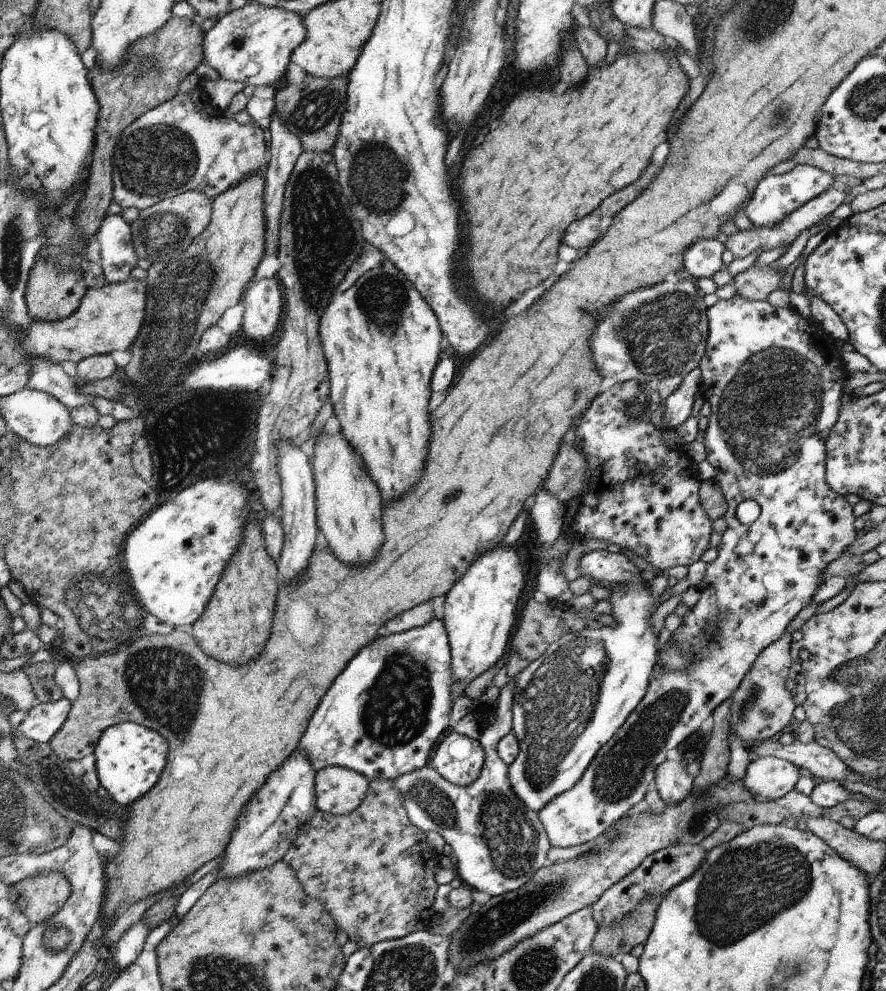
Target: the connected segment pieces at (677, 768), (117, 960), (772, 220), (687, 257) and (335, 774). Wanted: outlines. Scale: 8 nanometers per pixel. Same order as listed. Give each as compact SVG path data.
M667 760L655 768L656 776L653 787L666 806L684 802L693 791L694 779L686 771L686 764L681 760Z
M138 921L122 934L114 949L115 954L112 955L113 957L110 960L117 965L120 972L126 970L130 964L134 964L144 948L149 932L150 930L148 930L148 926L144 922Z
M797 165L786 174L764 176L760 184L754 188L754 194L748 201L748 206L744 208L744 212L756 228L772 228L774 224L780 224L786 216L804 206L809 200L837 185L839 183L835 182L832 173L810 165Z
M716 239L698 240L684 252L684 267L693 278L712 278L718 270L724 268L722 252L725 246Z
M326 767L315 775L316 808L334 816L346 816L355 811L367 798L369 790L367 777L349 768Z

